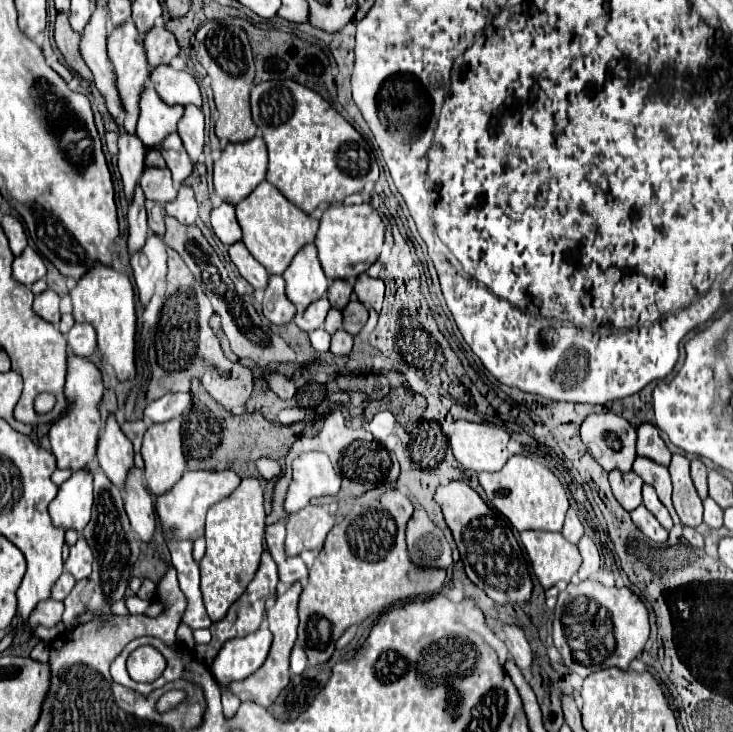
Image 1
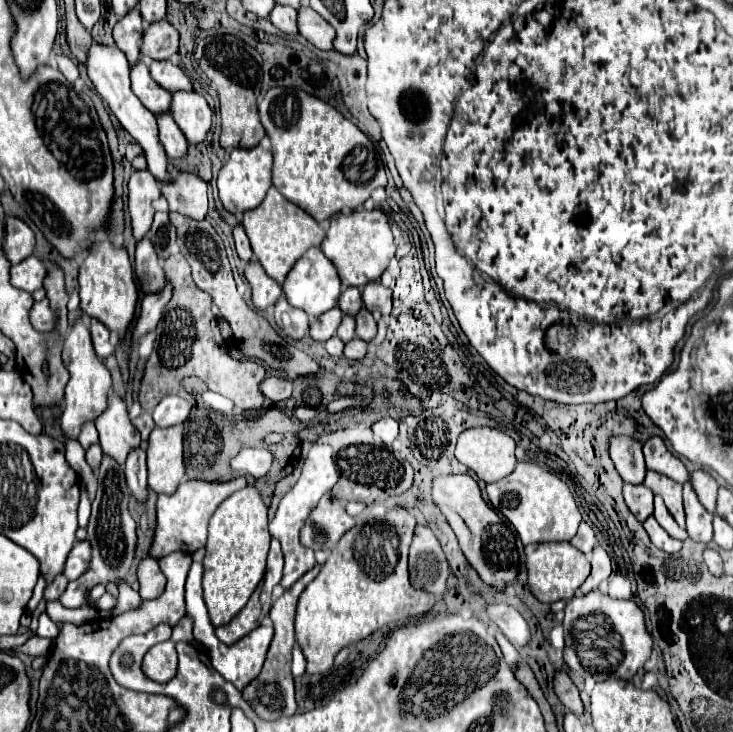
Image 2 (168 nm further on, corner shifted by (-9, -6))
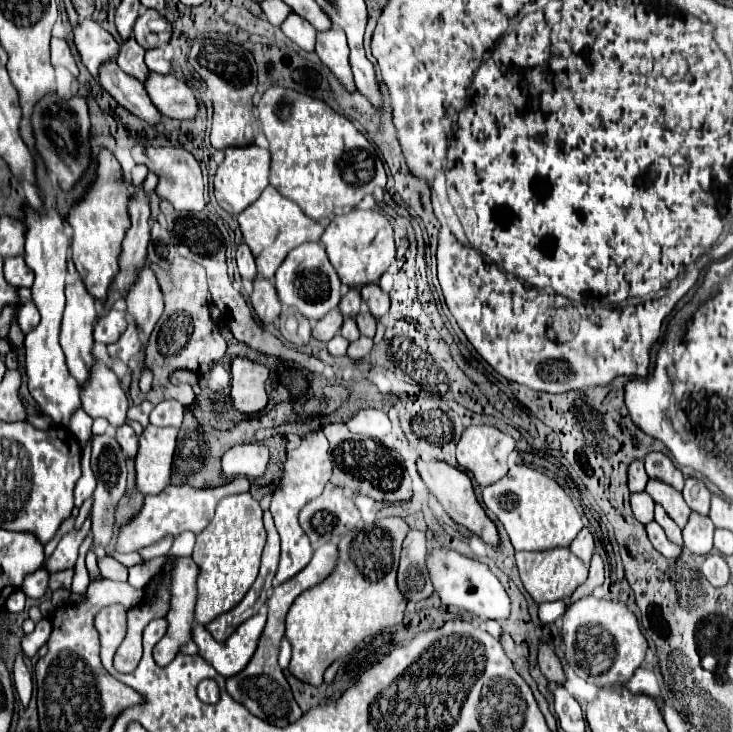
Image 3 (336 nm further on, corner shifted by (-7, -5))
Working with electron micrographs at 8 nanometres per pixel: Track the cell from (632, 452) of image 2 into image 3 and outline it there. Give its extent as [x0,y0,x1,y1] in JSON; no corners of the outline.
[628,460,648,492]

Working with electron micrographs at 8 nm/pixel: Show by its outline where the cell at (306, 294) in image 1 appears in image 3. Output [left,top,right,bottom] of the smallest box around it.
[274,242,340,322]

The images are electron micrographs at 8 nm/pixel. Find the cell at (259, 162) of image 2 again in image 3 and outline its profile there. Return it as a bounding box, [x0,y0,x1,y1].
[214,144,270,216]

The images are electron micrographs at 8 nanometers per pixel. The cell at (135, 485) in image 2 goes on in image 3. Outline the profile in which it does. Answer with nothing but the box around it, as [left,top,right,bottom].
[116,424,138,458]

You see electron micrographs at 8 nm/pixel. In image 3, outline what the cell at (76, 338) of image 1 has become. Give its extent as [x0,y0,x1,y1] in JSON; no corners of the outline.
[93,301,126,344]

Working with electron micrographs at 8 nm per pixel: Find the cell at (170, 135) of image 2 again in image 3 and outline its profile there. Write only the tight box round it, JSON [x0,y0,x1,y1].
[98,60,160,126]

